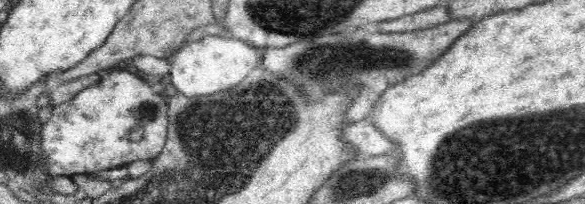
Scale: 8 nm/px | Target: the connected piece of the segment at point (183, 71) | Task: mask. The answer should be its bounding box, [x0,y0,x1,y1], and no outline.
[169,36,261,98]

